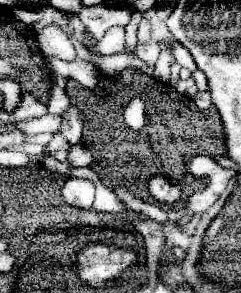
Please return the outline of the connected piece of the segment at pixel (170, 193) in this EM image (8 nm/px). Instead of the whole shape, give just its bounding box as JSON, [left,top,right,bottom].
[149,175,181,203]

